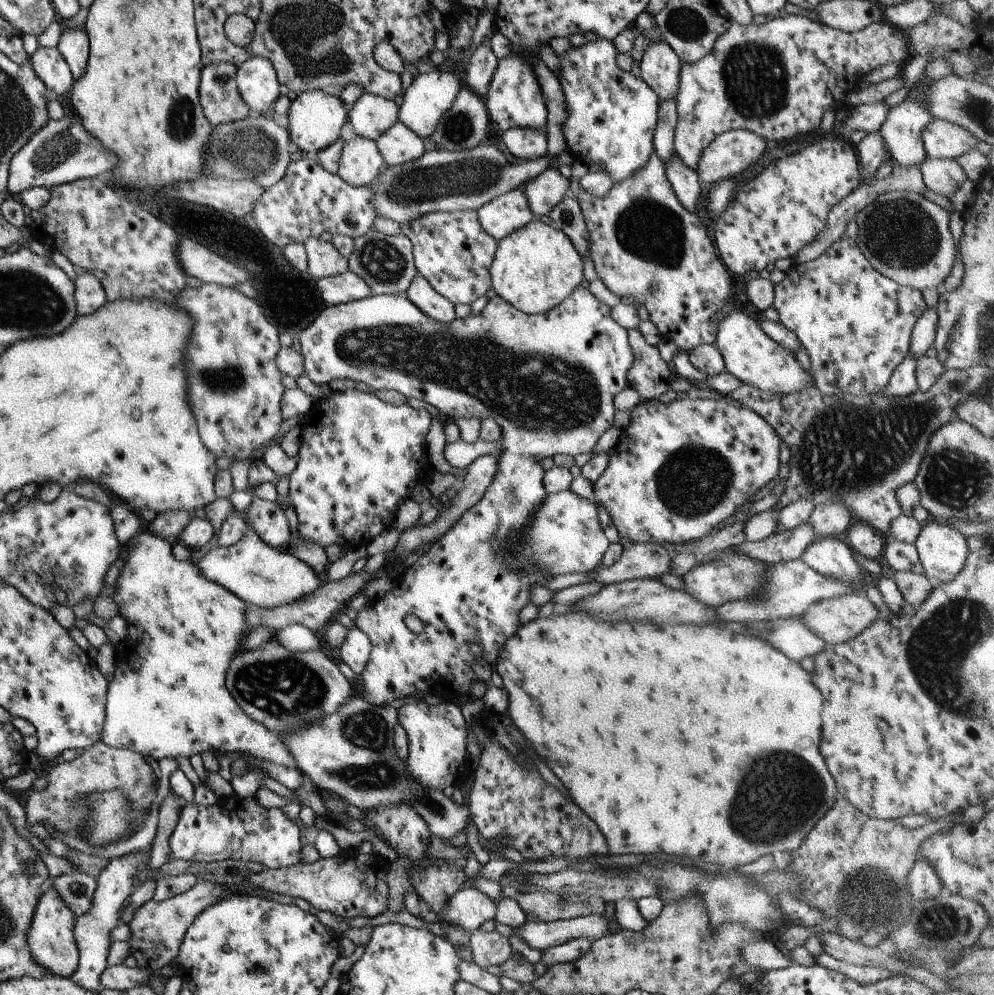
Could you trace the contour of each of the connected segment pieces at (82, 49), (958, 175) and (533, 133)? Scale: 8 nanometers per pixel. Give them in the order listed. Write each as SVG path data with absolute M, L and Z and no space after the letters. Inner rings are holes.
M65 25L62 29L60 28L56 47L63 60L68 64L73 80L78 79L84 73L89 50L84 25L83 27Z
M925 159L919 166L927 190L949 197L966 179L955 159Z
M511 127L503 130L497 138L517 160L533 160L546 151L546 133L543 129Z

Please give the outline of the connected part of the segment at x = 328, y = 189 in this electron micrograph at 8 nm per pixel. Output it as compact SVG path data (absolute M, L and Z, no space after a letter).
M303 155L286 165L283 176L267 187L254 204L251 216L266 240L278 247L303 243L306 238L319 237L321 232L339 233L352 239L368 230L374 219L371 187L352 187L316 163L315 156Z

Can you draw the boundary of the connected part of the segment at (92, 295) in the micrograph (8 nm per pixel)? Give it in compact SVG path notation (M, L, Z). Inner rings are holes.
M88 271L77 275L74 280L74 305L77 315L95 312L106 301L106 296L98 280Z

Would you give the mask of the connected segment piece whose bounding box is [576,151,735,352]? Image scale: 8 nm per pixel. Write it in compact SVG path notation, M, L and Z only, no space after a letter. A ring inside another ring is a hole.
M651 151L647 162L640 169L633 172L631 176L625 177L623 180L613 183L611 188L604 194L604 197L592 195L585 189L580 188L576 201L579 205L580 211L582 212L582 217L587 227L589 257L594 264L596 278L601 280L601 282L605 285L605 288L607 288L607 290L615 296L631 296L635 303L641 303L648 312L648 320L655 325L659 334L665 334L665 332L667 332L669 340L672 340L681 352L688 352L688 350L691 350L700 344L713 345L719 321L713 323L709 320L709 318L711 318L712 314L719 311L723 304L731 301L731 295L734 290L733 282L735 279L728 272L727 268L716 254L713 240L710 237L709 226L704 221L704 218L701 214L689 212L686 208L683 208L683 206L680 205L680 202L677 200L669 181L666 179L664 164L658 157L658 154L655 151Z

